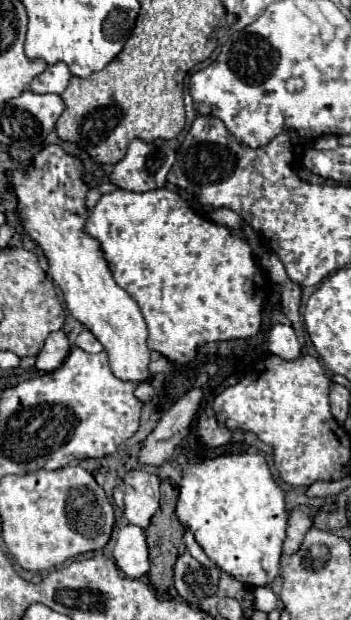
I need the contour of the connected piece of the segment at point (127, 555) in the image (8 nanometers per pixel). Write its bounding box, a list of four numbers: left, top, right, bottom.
[113,524,149,578]

